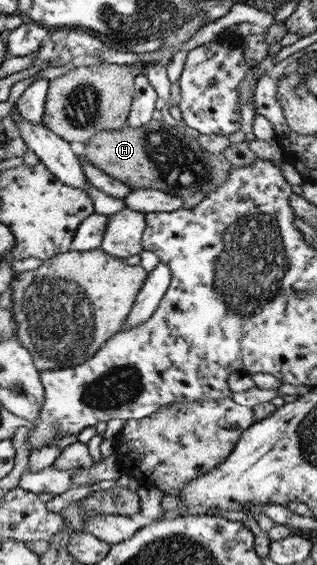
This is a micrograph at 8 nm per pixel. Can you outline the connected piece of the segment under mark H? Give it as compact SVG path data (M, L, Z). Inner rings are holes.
M154 119L138 128L124 126L97 132L84 144L80 156L104 174L134 189L154 189L182 199L198 192L209 195L232 169L222 153L206 152L194 137L180 134L176 128Z

